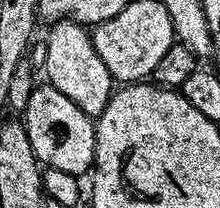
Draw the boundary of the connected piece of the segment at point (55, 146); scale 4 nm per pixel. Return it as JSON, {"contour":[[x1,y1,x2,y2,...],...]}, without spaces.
{"contour":[[50,85,43,86,33,86,30,101,22,112,24,128,26,133,30,133,30,146,45,168,77,177,87,176,96,161,95,122,82,113,82,109,78,109,78,105,74,105,66,93,58,93,58,89]]}

